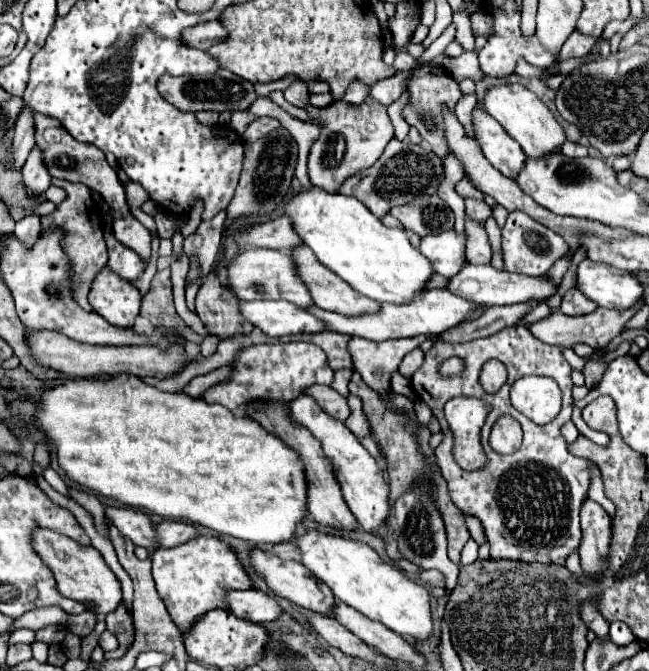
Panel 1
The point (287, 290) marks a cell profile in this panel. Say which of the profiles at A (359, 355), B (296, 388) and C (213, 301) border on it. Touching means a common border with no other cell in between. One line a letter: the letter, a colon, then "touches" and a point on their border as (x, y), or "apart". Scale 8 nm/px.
A: apart
B: apart
C: touches (233, 290)

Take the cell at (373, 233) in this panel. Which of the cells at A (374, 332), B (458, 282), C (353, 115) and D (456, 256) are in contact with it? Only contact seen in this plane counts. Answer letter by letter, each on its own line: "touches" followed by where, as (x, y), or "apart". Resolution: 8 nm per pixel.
A: touches (404, 303)
B: apart
C: touches (323, 188)
D: touches (428, 259)

